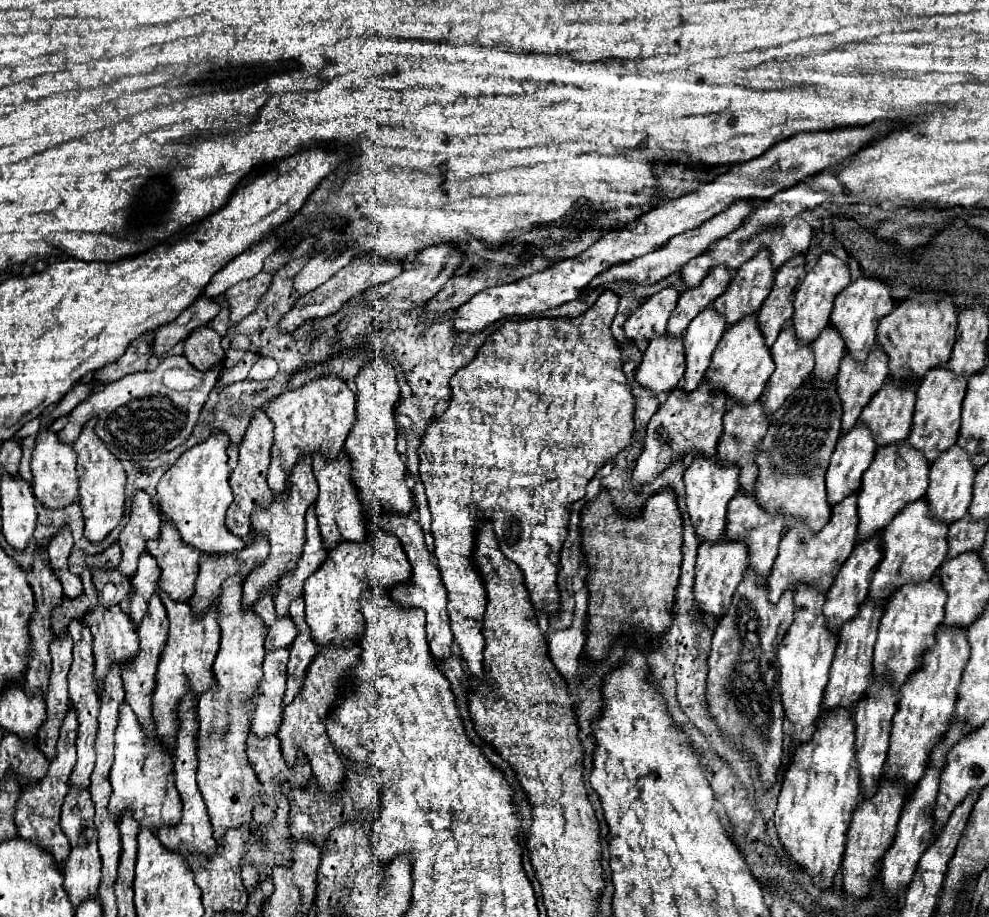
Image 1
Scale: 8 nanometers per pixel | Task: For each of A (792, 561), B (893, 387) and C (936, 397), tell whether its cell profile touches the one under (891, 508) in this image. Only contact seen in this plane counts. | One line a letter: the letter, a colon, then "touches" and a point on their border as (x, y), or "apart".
A: touches (858, 515)
B: touches (892, 442)
C: touches (918, 450)

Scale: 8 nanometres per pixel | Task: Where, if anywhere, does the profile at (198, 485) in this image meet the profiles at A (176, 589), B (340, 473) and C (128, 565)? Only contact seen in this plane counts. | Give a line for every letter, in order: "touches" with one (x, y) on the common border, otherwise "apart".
A: touches (180, 537)
B: apart
C: touches (158, 509)

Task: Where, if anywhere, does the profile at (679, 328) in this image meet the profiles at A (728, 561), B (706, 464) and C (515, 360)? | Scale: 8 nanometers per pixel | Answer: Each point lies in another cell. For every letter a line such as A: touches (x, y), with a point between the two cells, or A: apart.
A: apart
B: apart
C: apart

